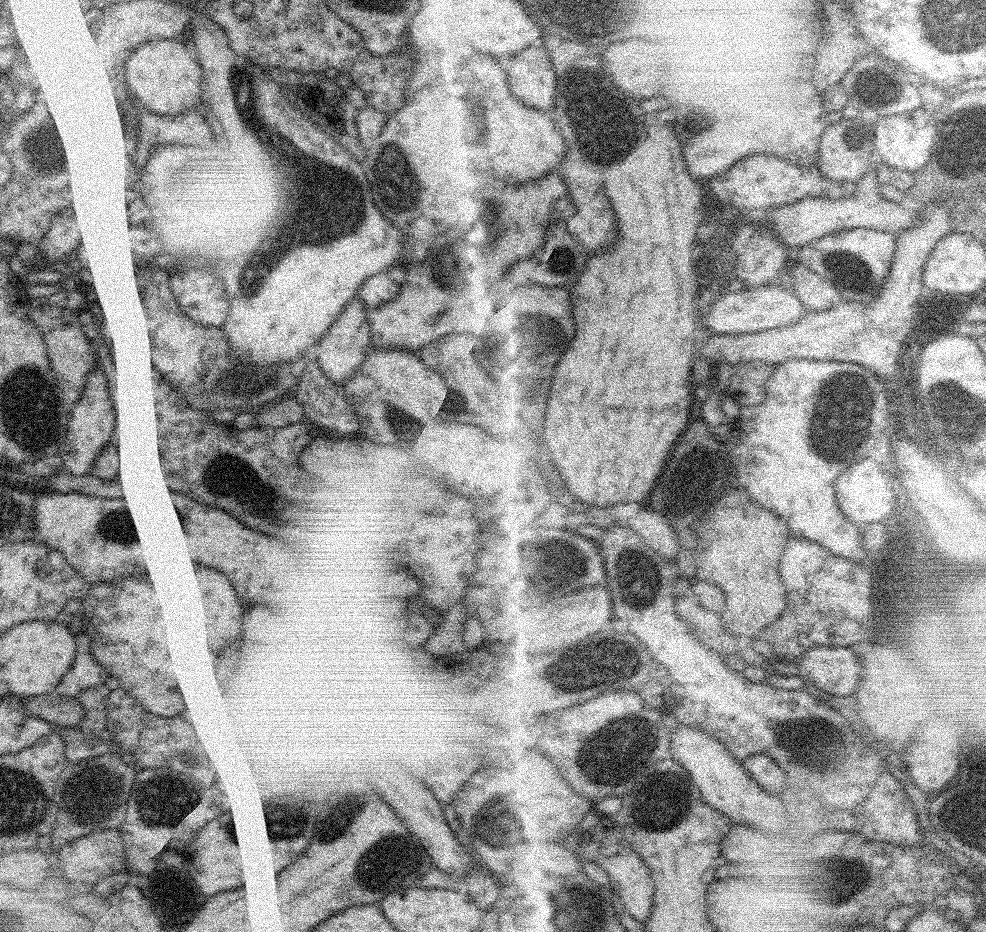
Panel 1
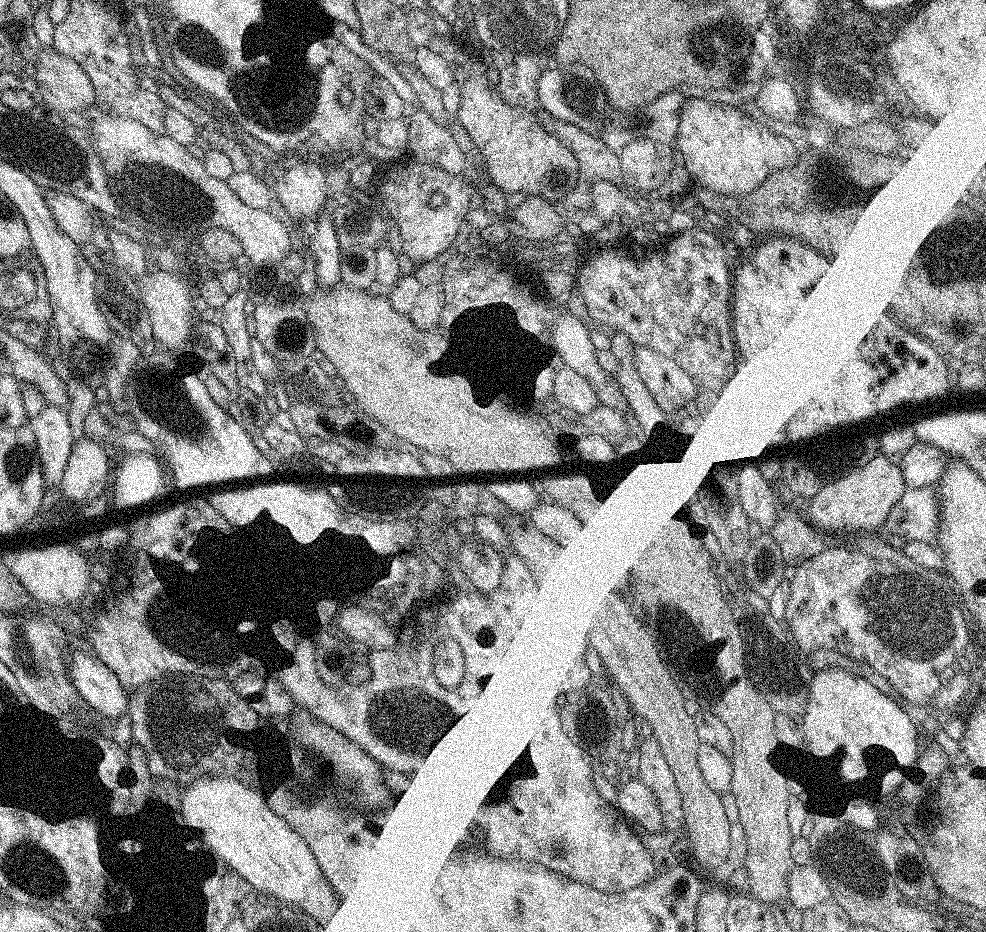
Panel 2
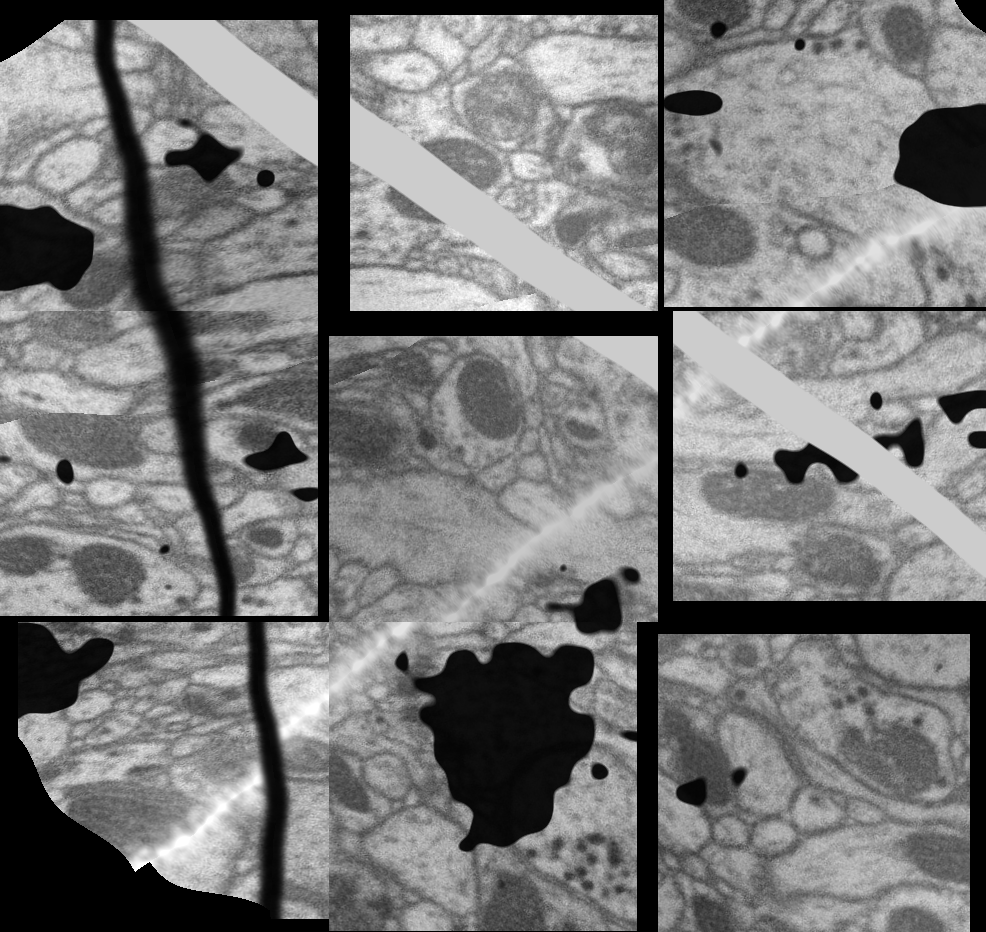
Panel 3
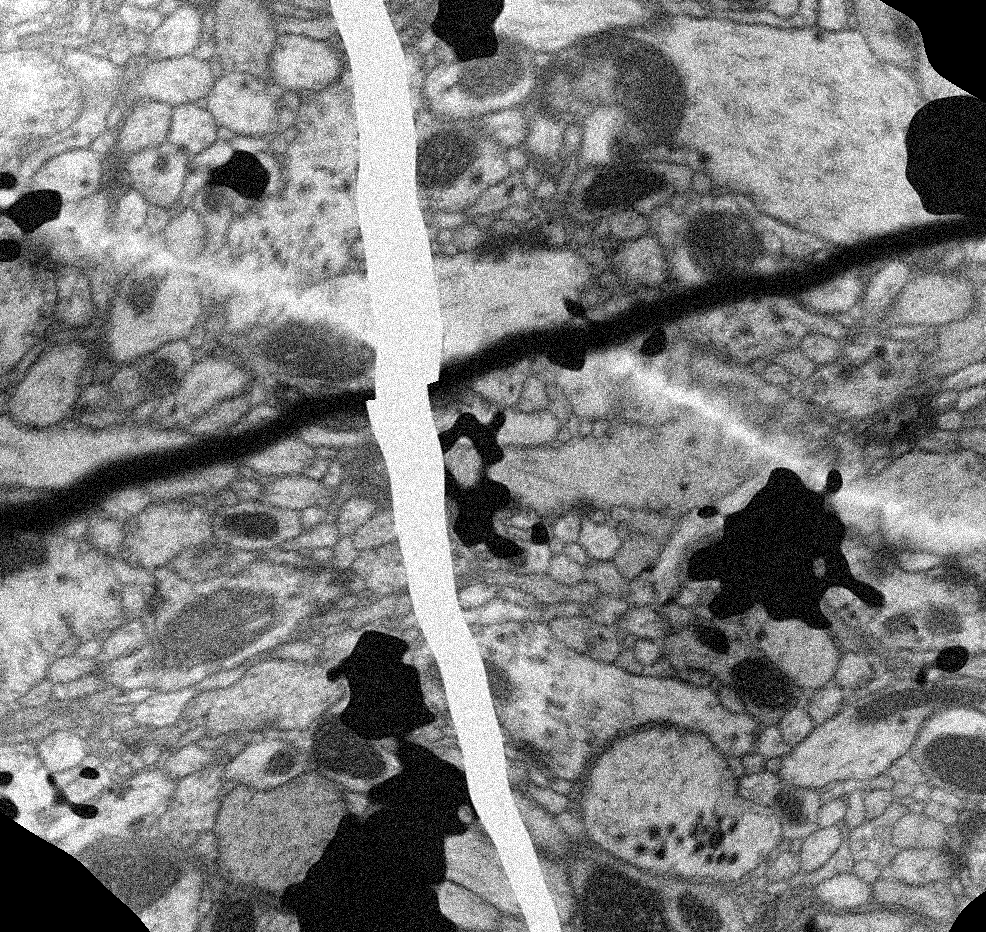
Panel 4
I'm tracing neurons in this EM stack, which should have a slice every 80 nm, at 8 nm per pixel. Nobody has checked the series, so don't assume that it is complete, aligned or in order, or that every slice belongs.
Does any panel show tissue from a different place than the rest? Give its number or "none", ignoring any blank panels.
1

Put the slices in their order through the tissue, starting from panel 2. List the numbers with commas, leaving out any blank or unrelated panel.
2, 3, 4

